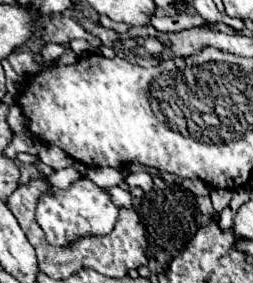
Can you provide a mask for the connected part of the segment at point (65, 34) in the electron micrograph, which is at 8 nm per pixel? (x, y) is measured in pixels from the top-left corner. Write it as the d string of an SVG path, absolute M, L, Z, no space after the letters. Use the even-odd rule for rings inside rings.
M55 16L55 18L51 18L51 20L45 24L45 28L43 28L43 38L45 38L47 42L55 42L55 44L63 44L63 42L71 42L71 40L75 40L75 38L83 38L83 40L87 40L95 50L99 50L99 48L103 46L101 40L99 40L95 34L87 32L85 28L81 28L75 20L67 18L67 16Z

